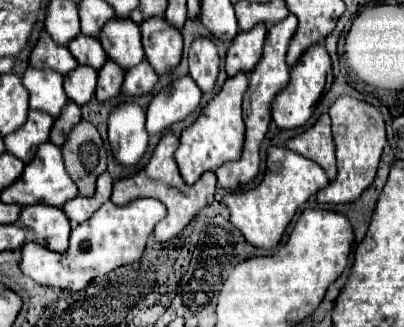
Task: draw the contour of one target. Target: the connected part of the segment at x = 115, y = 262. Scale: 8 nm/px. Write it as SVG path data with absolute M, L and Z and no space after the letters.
M135 199L123 207L107 201L91 219L77 225L71 231L71 247L65 253L49 251L47 247L27 243L23 245L21 271L39 285L59 287L69 291L83 291L95 277L103 277L109 271L129 265L141 259L145 243L155 225L165 217L165 205L155 199Z

